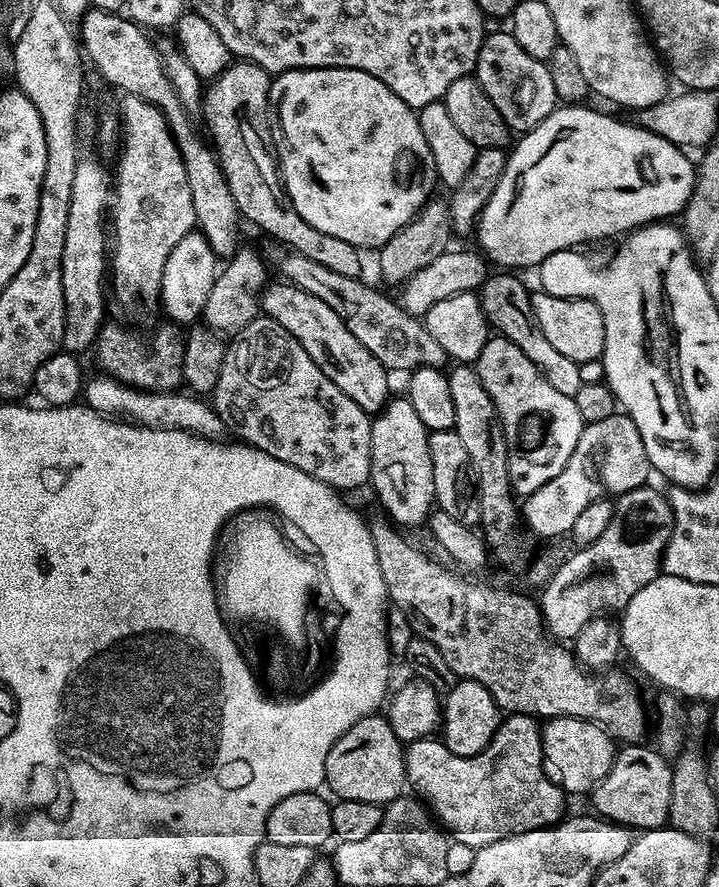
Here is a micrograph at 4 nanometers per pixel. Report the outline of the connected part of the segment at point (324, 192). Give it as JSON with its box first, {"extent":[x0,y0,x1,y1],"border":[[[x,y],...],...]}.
{"extent":[268,68,437,250],"border":[[[295,68],[289,72],[279,73],[273,79],[272,89],[268,95],[268,111],[271,116],[272,146],[280,165],[280,179],[284,181],[284,191],[287,192],[294,210],[302,214],[314,230],[322,230],[322,234],[330,234],[333,238],[342,238],[342,242],[350,242],[361,250],[379,250],[383,244],[390,242],[402,226],[406,226],[420,213],[420,207],[433,195],[432,184],[437,183],[434,170],[434,158],[430,158],[430,146],[426,146],[426,137],[422,134],[420,117],[386,82],[378,82],[374,74],[366,74],[353,68]]]}

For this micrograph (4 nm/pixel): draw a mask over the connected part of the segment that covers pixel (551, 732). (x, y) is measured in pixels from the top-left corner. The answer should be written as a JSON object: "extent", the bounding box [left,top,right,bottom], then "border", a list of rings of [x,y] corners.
{"extent":[540,716,618,794],"border":[[[553,716],[543,721],[540,729],[544,773],[565,794],[591,793],[610,770],[618,748],[613,737],[601,724],[573,716]]]}

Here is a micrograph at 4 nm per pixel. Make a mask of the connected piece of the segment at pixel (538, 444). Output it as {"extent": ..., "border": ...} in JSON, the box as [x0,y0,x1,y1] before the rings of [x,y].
{"extent":[474,338,584,497],"border":[[[490,338],[474,364],[476,375],[490,394],[504,431],[508,451],[508,478],[517,497],[532,496],[550,478],[562,474],[574,446],[584,429],[575,399],[558,394],[554,386],[536,369],[534,362],[503,338]]]}

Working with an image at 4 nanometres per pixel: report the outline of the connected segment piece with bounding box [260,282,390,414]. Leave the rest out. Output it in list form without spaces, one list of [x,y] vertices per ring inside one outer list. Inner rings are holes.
[[[272,282],[265,287],[260,297],[263,315],[267,319],[278,322],[278,326],[285,328],[302,346],[302,350],[306,350],[306,354],[310,354],[310,358],[314,358],[314,362],[320,367],[322,374],[326,374],[326,378],[330,378],[330,382],[334,382],[334,386],[338,386],[338,390],[342,390],[342,394],[346,394],[346,398],[354,401],[363,412],[375,414],[382,411],[390,399],[388,369],[380,365],[378,358],[374,358],[374,354],[370,354],[370,350],[366,350],[366,346],[362,346],[362,342],[358,342],[358,338],[354,338],[354,334],[350,334],[350,330],[346,330],[346,322],[342,322],[342,318],[338,318],[338,314],[334,314],[334,310],[330,310],[330,306],[326,306],[326,302],[314,298],[314,294],[306,294],[306,290],[302,290],[298,286],[287,282],[279,283]]]

